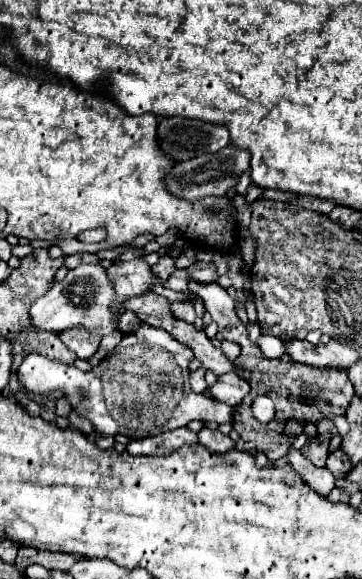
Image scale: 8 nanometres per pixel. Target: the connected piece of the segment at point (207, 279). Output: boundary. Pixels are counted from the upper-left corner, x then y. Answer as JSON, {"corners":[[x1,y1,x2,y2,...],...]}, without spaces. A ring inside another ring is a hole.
{"corners":[[190,265,194,267,194,271,198,275,194,275,194,279,188,279,188,281,200,281,200,283,212,283,216,279,216,271,214,271,214,265]]}

